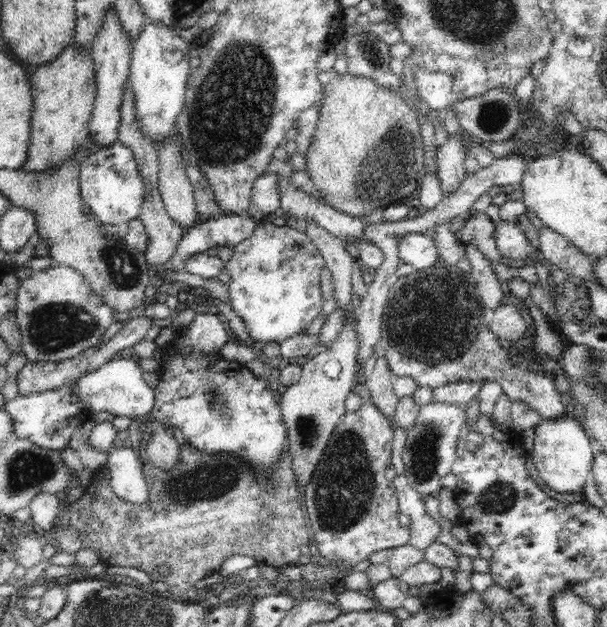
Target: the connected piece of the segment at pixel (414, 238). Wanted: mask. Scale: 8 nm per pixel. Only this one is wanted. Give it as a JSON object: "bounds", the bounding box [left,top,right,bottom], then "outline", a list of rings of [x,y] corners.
{"bounds":[399,232,440,271],"outline":[[[407,232],[399,242],[399,256],[403,262],[411,264],[414,271],[431,269],[440,263],[440,256],[435,242],[426,233]]]}

